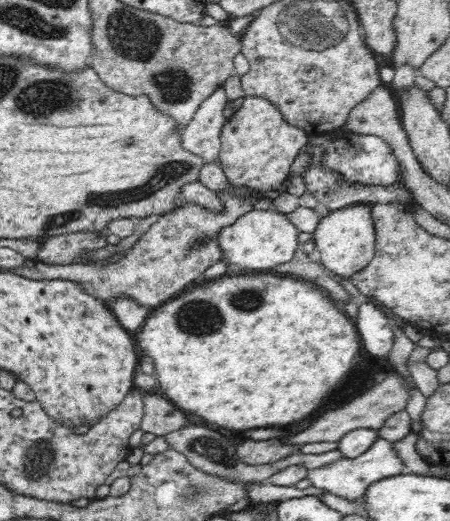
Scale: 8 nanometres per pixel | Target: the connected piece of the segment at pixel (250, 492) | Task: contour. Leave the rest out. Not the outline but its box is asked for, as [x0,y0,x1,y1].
[245,482,330,504]

